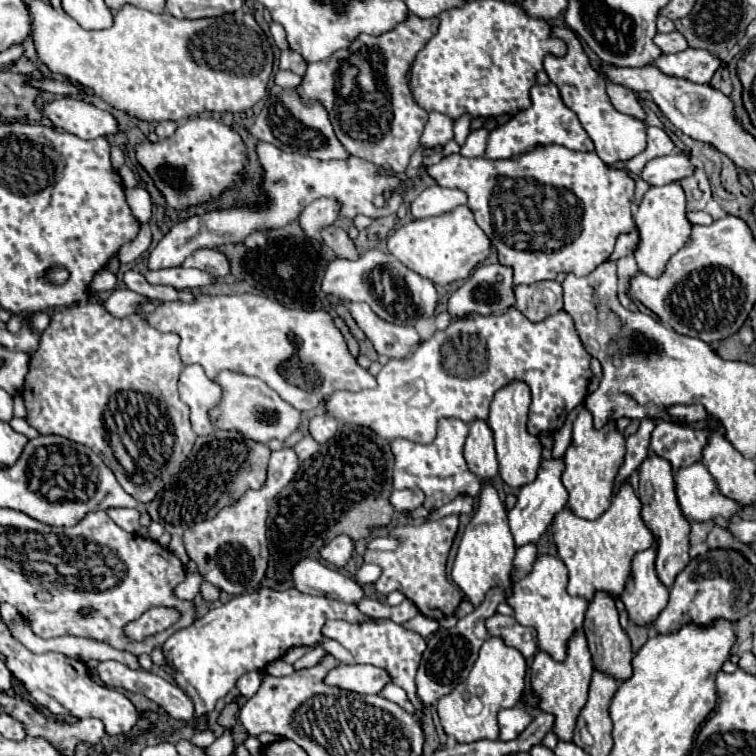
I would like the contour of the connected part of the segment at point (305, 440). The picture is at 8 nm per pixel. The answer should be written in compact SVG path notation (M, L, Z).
M305 434L295 446L295 452L297 452L297 456L299 456L299 460L303 462L303 460L307 460L307 458L311 458L317 450L319 450L319 442L311 436L311 434Z

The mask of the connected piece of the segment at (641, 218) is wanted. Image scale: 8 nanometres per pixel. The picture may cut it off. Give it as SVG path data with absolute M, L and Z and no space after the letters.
M677 182L665 184L665 186L653 186L641 200L637 214L635 214L635 224L639 230L639 244L633 250L633 256L637 260L639 272L659 278L663 274L663 268L667 266L669 258L687 244L689 234L693 224L687 220L687 210L685 210L685 194Z

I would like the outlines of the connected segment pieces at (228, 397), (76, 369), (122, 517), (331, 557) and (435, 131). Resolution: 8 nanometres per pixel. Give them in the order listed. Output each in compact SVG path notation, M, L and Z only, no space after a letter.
M225 370L217 378L217 384L223 388L223 400L217 410L211 412L213 426L221 430L237 430L255 442L269 442L271 438L285 440L289 438L301 424L301 412L291 408L275 390L271 390L263 380L255 376L247 376L241 372Z
M97 302L67 306L55 312L49 328L41 334L39 348L31 354L23 388L27 422L39 434L57 434L89 446L113 470L127 494L143 504L151 502L179 470L197 438L189 424L189 408L177 392L177 380L185 368L177 346L179 336L151 328L141 314L117 318Z
M109 508L109 518L127 532L137 532L139 528L139 512L135 508Z
M345 534L335 536L331 542L327 542L319 550L321 558L325 558L327 562L331 562L337 568L341 568L341 566L347 564L347 560L351 558L351 552L353 552L353 540L349 536L345 536Z
M431 112L429 122L425 126L425 132L421 136L421 146L429 154L429 150L437 144L445 144L453 138L453 120L449 116L443 116L441 112Z

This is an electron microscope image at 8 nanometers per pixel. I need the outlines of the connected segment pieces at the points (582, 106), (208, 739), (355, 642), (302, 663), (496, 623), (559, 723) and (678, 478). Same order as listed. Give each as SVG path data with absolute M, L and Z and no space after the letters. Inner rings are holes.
M555 26L555 28L551 28L551 36L563 40L567 44L567 52L565 52L565 56L547 54L543 60L543 68L545 68L547 76L551 78L551 82L555 82L559 86L563 102L577 114L581 126L593 140L597 156L605 164L613 164L617 160L629 160L635 154L643 152L647 146L645 122L635 120L627 114L621 114L611 106L609 96L605 94L605 76L601 76L597 70L593 70L589 56L585 54L585 48L583 48L581 40L575 36L575 32L571 32L571 28L567 28L567 26Z
M203 730L203 732L195 732L195 736L191 738L191 744L199 744L199 748L207 748L209 744L215 742L215 736L211 734L211 730Z
M331 620L325 624L323 628L323 634L327 638L333 638L337 640L341 646L345 646L359 664L373 664L373 666L379 666L379 668L385 668L389 670L389 676L391 676L391 682L401 686L407 696L411 698L411 702L415 704L417 708L417 716L421 714L421 702L415 694L415 674L417 674L417 668L419 668L419 660L421 660L421 654L425 652L427 644L425 640L415 634L415 632L409 632L405 628L401 628L399 624L391 622L391 620L379 620L379 622L365 622L365 624L349 624L349 622L343 622L343 620Z
M313 648L311 652L307 652L303 657L301 657L299 660L297 660L293 666L295 670L303 669L303 668L309 668L309 666L315 666L321 658L325 656L325 650L323 648Z
M493 614L485 620L489 636L499 636L507 646L517 648L525 658L537 652L537 634L533 628L521 626L513 616Z
M581 630L575 632L575 636L569 640L565 662L555 662L545 652L535 654L535 660L533 660L533 666L531 666L531 688L533 688L533 692L539 692L539 710L555 716L553 732L563 742L573 740L575 720L577 720L583 704L587 702L591 674L593 674L591 654L587 650L585 634Z
M701 462L679 470L675 474L675 488L681 512L689 522L711 522L717 516L731 520L743 510L715 488L715 480L711 480Z

